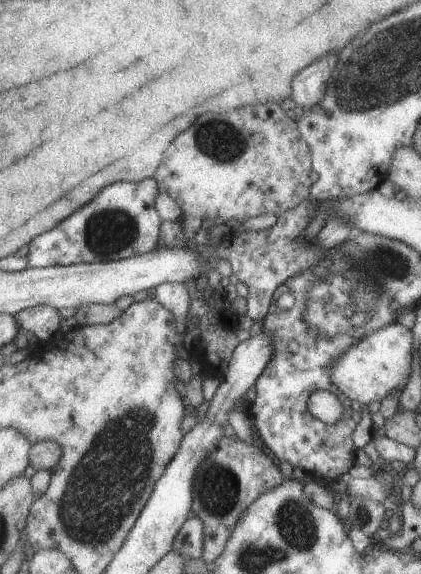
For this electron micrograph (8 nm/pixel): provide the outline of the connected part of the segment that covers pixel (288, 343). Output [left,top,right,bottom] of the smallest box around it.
[246,255,403,482]

